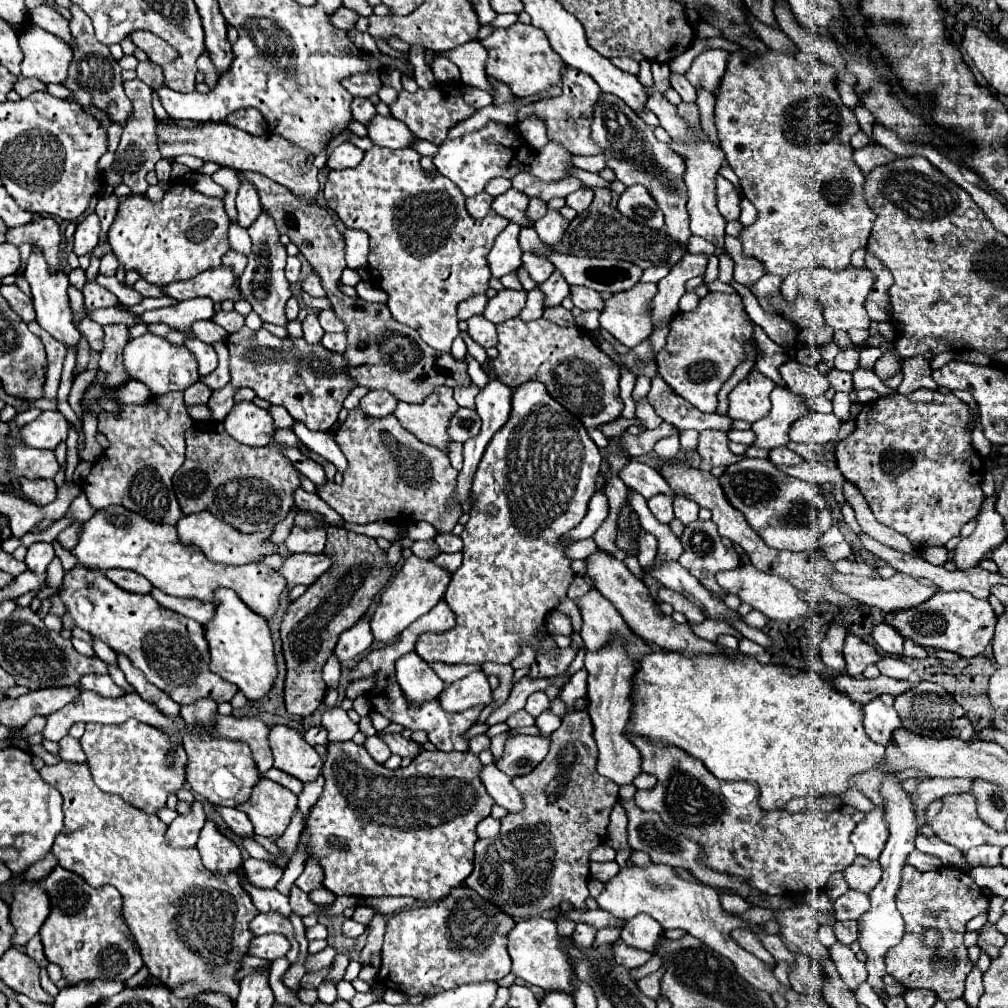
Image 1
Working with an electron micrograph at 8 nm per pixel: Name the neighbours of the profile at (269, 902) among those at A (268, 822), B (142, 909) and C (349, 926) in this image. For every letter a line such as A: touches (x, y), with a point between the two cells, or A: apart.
A: apart
B: touches (247, 893)
C: apart

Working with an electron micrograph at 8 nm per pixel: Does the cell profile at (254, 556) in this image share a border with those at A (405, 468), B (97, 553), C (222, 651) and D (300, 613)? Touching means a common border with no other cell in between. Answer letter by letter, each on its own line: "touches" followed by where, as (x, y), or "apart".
A: apart
B: touches (206, 555)
C: apart
D: apart

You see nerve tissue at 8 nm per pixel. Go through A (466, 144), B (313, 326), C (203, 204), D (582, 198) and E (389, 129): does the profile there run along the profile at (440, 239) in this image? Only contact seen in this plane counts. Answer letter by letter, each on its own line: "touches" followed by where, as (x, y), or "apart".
A: touches (453, 183)
B: apart
C: apart
D: apart
E: touches (391, 148)

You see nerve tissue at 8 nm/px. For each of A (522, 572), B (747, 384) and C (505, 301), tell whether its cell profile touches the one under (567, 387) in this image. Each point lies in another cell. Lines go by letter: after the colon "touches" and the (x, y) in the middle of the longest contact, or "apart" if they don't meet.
A: touches (554, 400)
B: apart
C: touches (507, 320)

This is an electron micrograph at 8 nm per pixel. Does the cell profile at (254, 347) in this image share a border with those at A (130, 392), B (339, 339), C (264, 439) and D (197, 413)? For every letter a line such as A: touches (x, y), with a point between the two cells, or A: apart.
A: apart
B: touches (330, 350)
C: touches (228, 411)
D: touches (210, 410)

